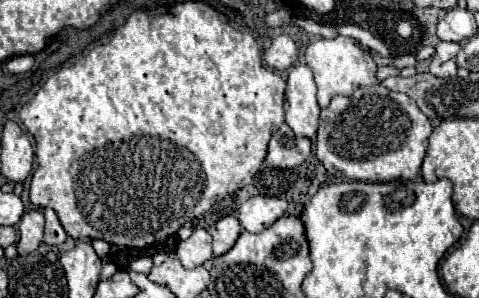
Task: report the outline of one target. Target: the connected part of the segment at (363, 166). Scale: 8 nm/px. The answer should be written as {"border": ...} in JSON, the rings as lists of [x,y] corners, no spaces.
{"border":[[[375,84],[355,90],[353,96],[335,96],[331,104],[321,110],[315,154],[319,162],[327,168],[327,172],[339,178],[363,182],[391,182],[399,178],[413,180],[419,174],[421,162],[427,154],[431,130],[433,128],[429,118],[417,108],[417,104],[407,94],[391,92],[381,84]]]}

